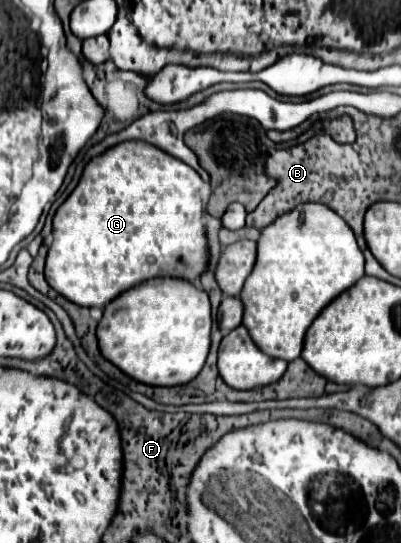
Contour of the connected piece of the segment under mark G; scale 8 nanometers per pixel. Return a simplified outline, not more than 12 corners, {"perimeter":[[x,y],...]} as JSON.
{"perimeter":[[143,140],[89,160],[55,212],[45,280],[103,308],[193,282],[191,166]]}

